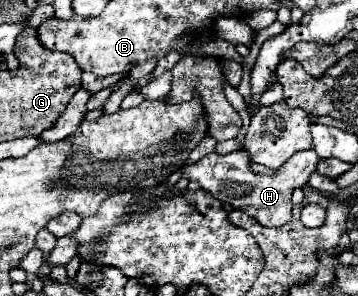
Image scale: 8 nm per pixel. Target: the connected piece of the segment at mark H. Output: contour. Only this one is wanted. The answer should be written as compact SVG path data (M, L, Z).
M246 150L242 152L232 152L232 154L206 154L198 162L184 164L180 170L190 182L198 182L202 190L210 192L214 198L220 202L228 204L234 210L242 210L248 216L256 218L262 226L284 226L290 220L290 194L294 188L302 188L308 184L310 174L316 170L318 154L314 150L304 150L294 154L278 174L274 176L264 176L264 174L254 174L250 170L250 158Z

